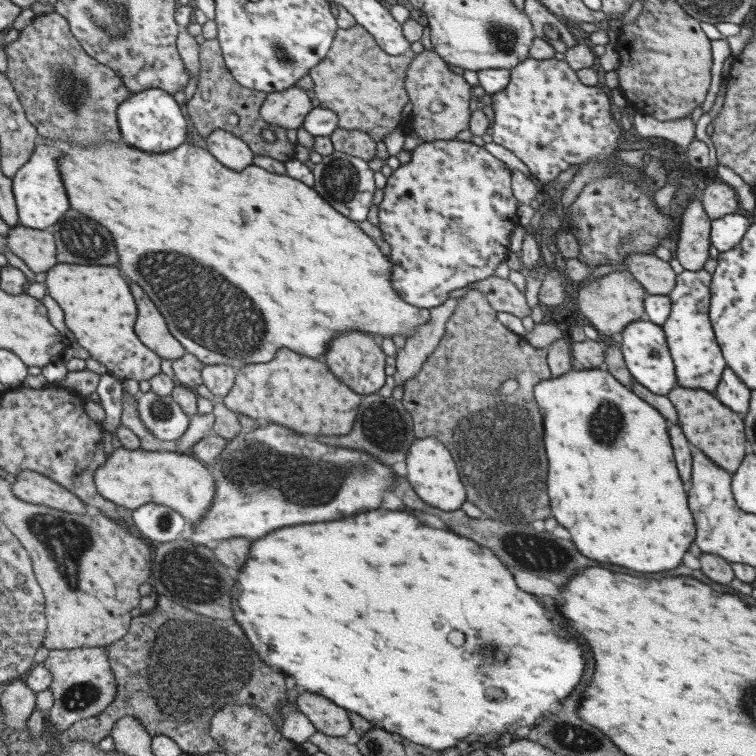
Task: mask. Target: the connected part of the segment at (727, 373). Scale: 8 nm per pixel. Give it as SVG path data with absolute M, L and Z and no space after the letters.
M729 368L723 370L713 395L720 404L727 406L732 412L741 415L747 413L750 391L745 388L743 382L735 378L735 374Z

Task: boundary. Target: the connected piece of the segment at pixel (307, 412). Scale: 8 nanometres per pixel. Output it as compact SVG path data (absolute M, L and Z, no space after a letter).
M281 348L275 358L267 364L245 364L238 367L234 376L234 384L227 395L223 396L223 406L237 415L243 415L249 420L261 418L265 422L275 422L285 428L291 428L299 434L325 434L325 436L335 436L335 434L347 434L353 426L357 406L361 406L361 397L355 392L351 392L345 384L341 384L323 362L315 362L311 358L299 356L291 350Z

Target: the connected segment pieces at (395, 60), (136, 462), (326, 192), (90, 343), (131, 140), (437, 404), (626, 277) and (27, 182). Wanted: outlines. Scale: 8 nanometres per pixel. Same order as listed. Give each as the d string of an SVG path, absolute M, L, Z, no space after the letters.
M354 23L354 26L345 30L337 28L326 55L308 72L313 83L310 95L316 96L321 108L332 110L337 115L339 127L367 133L375 142L382 141L383 136L389 135L398 125L401 108L409 101L404 78L412 54L410 49L397 56L383 52L359 24Z
M117 448L113 450L106 461L95 469L93 480L96 491L109 502L116 504L120 510L128 509L132 512L144 504L162 504L179 513L189 525L195 525L207 509L211 507L214 497L214 480L208 466L193 458L189 453L145 451L141 449L126 450Z
M333 151L327 156L321 157L320 162L310 164L310 170L314 178L312 189L317 192L329 206L332 206L340 215L349 220L361 222L367 216L367 210L373 200L373 191L376 189L373 183L371 166L367 166L365 160L356 156Z
M56 262L48 271L44 284L47 294L61 306L65 314L67 328L75 334L77 344L89 353L90 358L101 362L107 374L115 377L119 382L125 380L149 381L149 378L160 372L160 358L155 352L149 350L133 334L135 322L135 302L129 294L125 280L119 272L111 266L85 266L85 264L63 264Z
M161 88L130 93L117 107L116 121L122 141L143 152L167 152L185 142L185 118L173 101L173 95Z
M469 289L466 294L456 298L456 307L445 323L443 336L439 339L435 350L427 357L419 372L403 384L401 402L411 416L412 429L416 439L435 436L451 452L451 458L455 462L461 462L461 464L456 464L456 469L458 477L461 478L461 484L467 492L466 500L473 503L481 511L483 517L493 521L529 524L532 521L543 520L543 518L549 516L549 502L547 502L547 494L545 494L547 462L545 462L543 440L541 440L539 408L533 400L532 388L540 381L548 380L550 372L546 363L546 349L532 347L523 337L503 327L495 318L495 313L484 296L475 289Z
M628 270L613 271L578 288L577 308L596 331L611 337L621 332L630 322L644 317L644 297L643 287Z
M43 143L36 144L27 162L9 179L19 225L37 230L48 230L69 209L67 195L58 171L60 156L62 156L61 149Z

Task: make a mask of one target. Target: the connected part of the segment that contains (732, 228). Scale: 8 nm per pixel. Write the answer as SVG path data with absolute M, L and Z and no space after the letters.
M727 213L725 216L716 217L715 220L710 221L710 246L714 246L718 252L731 250L743 238L749 225L747 218L735 213Z

